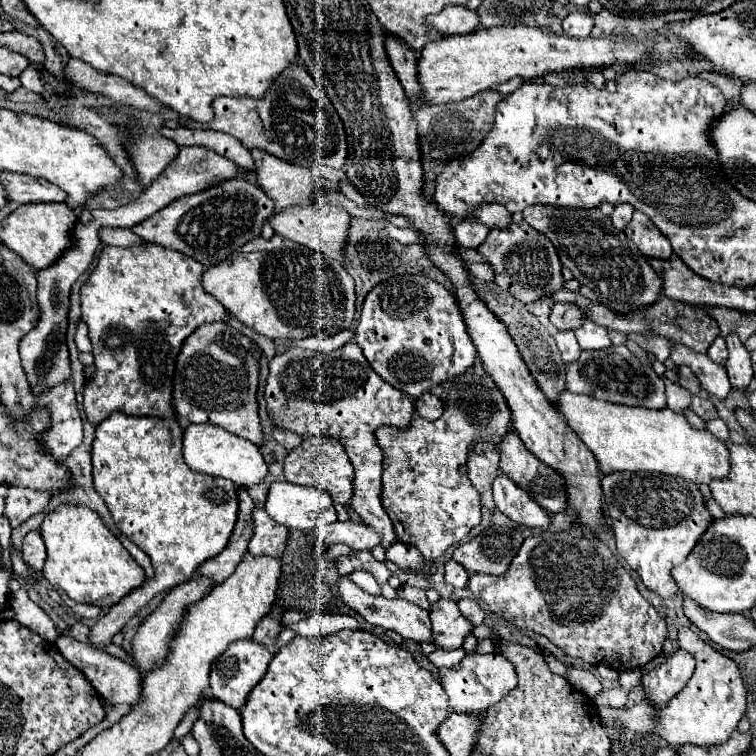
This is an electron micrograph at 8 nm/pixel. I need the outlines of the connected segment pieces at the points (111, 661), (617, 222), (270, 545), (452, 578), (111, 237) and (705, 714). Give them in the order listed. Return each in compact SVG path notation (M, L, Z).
M61 634L57 636L57 640L53 642L57 646L57 650L61 652L61 656L71 662L77 670L83 672L83 676L93 684L93 688L97 690L97 694L111 702L111 704L119 704L119 702L125 702L125 704L137 704L137 700L141 700L141 674L139 670L121 660L121 658L115 658L115 656L109 656L103 648L97 648L93 644L83 644L79 640L75 640L73 636L67 636L67 634Z
M619 204L619 206L615 206L615 210L613 210L613 214L611 214L611 222L613 222L613 226L615 226L617 230L625 230L625 226L627 226L629 220L631 220L631 216L633 216L633 206L629 206L629 204Z
M257 508L253 512L255 530L249 542L249 552L253 556L269 556L269 558L283 558L287 548L288 528L277 524L265 510Z
M447 560L445 562L445 582L451 584L453 588L465 588L469 580L469 574L465 572L465 568L461 568L461 564L457 564L455 560Z
M117 228L117 230L101 230L99 232L101 242L109 246L119 246L119 248L131 248L131 246L141 246L145 240L141 240L137 234L133 234L129 228Z
M687 626L679 628L677 646L695 654L695 672L689 678L687 686L671 700L669 708L655 710L648 700L631 706L631 708L607 708L599 706L599 716L607 726L623 730L629 740L637 736L637 732L655 732L665 738L671 746L695 744L695 746L717 746L729 740L729 736L737 730L739 720L747 710L747 688L741 678L737 664L703 642L695 632Z

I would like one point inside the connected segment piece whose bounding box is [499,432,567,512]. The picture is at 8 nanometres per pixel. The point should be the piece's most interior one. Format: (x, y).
(543, 485)

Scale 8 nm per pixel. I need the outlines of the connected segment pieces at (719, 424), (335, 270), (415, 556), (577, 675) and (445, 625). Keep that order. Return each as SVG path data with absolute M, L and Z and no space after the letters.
M719 417L708 421L706 423L706 429L709 430L715 438L719 438L719 440L723 440L723 442L729 438L729 430L727 430L725 422Z
M277 234L271 240L255 238L247 244L247 248L257 246L261 246L261 250L253 252L241 252L241 247L225 264L219 264L217 268L207 268L203 274L205 292L215 296L229 314L233 314L239 322L269 340L303 340L309 336L333 336L353 326L355 282L339 260L333 260L321 252L313 252L301 244L293 244L291 240L285 240Z
M395 542L393 548L385 550L385 554L387 554L387 558L391 562L395 562L405 572L415 572L415 570L419 570L419 568L425 566L425 558L417 552L417 548L409 546L409 544Z
M567 666L567 680L569 680L569 684L573 684L577 690L581 690L585 694L599 694L601 692L601 682L587 668Z
M439 598L431 606L431 624L433 624L433 640L437 648L443 650L461 648L465 636L473 630L473 626L461 616L457 604L445 598Z

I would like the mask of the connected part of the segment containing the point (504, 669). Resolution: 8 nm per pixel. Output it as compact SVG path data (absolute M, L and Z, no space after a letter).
M467 654L459 666L439 668L437 680L449 696L449 708L459 714L483 714L517 686L517 674L501 654Z

